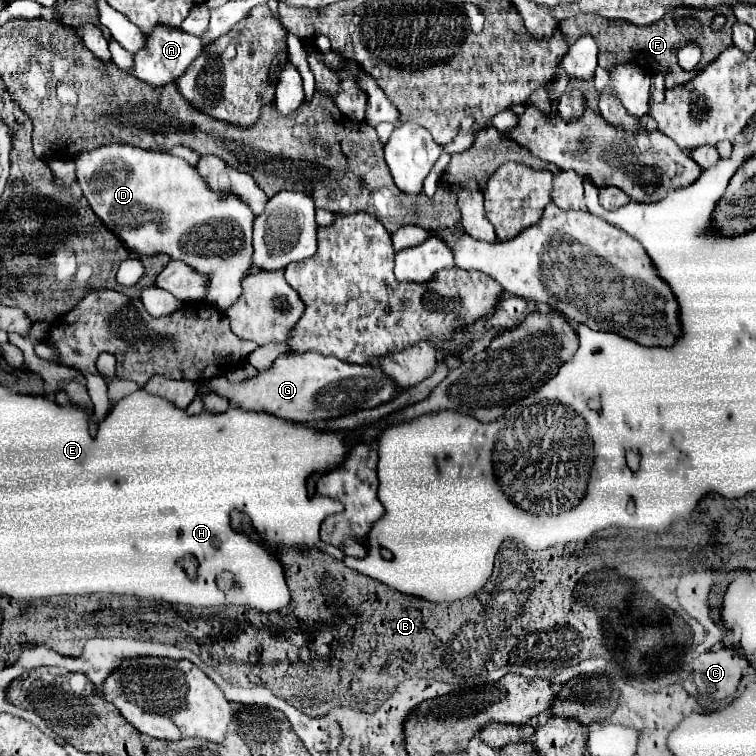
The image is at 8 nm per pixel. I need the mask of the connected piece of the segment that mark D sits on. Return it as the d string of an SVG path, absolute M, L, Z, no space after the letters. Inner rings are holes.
M110 143L96 147L92 151L80 151L74 157L76 179L84 191L94 213L122 239L122 243L144 255L168 253L172 259L180 259L198 273L202 273L206 281L204 301L218 311L230 309L242 295L242 281L250 275L252 269L252 211L238 201L234 195L218 195L212 193L198 171L174 157L170 153L158 153L150 149L138 149L136 145L126 143Z

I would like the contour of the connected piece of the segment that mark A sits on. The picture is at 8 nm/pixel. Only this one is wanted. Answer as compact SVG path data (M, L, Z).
M158 25L148 35L146 45L138 53L134 53L134 75L148 85L162 87L166 83L176 81L188 69L188 65L202 53L202 49L204 49L202 37L186 33L180 27Z

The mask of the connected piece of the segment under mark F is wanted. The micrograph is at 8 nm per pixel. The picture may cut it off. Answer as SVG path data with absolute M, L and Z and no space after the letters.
M674 9L670 11L666 17L662 17L660 21L656 21L654 25L630 25L628 21L610 21L598 15L574 15L568 17L564 21L560 21L558 29L562 31L564 41L570 45L572 41L576 41L576 37L582 35L592 35L598 43L600 49L600 65L602 67L612 67L614 63L634 63L644 67L644 71L648 73L664 73L668 79L668 87L676 87L676 85L684 85L686 81L690 81L692 77L680 69L678 65L678 49L684 47L686 43L696 43L702 47L702 65L714 61L724 49L732 47L732 23L734 17L726 17L726 25L724 31L714 31L712 29L712 21L718 15L718 11L714 9Z

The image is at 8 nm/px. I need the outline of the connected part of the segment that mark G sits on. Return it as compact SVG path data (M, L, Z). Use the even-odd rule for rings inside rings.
M318 353L278 357L274 365L240 383L230 383L224 375L212 377L210 385L216 395L230 401L230 405L244 411L268 413L292 423L312 423L346 415L358 409L370 409L386 403L396 395L396 385L390 379L380 381L382 371L372 365L350 365L336 357L322 357Z

